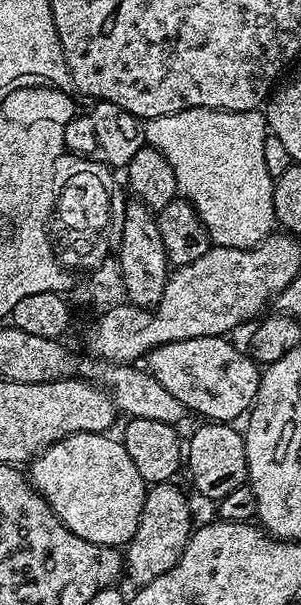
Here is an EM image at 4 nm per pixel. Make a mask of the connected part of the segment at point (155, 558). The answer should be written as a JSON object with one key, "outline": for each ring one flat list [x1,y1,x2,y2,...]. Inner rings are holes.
{"outline":[[158,481,147,486,142,503,142,515,138,519,138,531,129,539,122,553,122,560,126,570,126,577,133,581,133,586,139,587,158,579,158,575,166,575,170,567,178,563,182,551,186,547,188,538,194,532,192,525,192,509,188,506,188,497,172,481]]}

